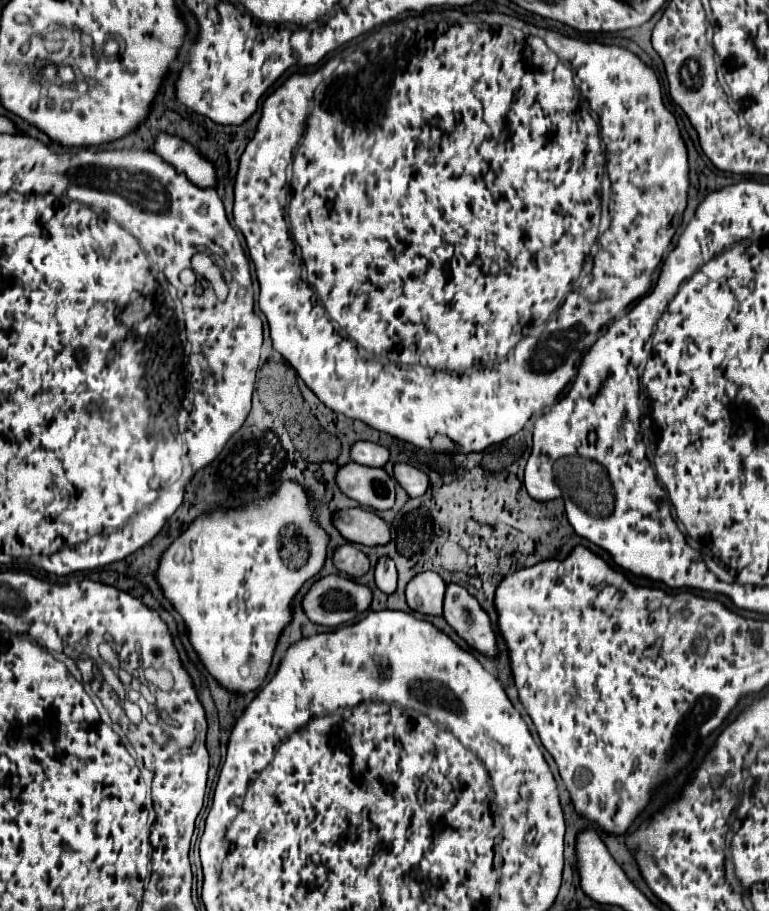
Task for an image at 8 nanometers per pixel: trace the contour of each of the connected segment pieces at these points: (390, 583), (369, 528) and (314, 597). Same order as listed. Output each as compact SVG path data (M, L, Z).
M380 557L374 567L374 579L380 591L394 593L396 591L396 567L390 557Z
M360 507L336 511L336 515L332 515L332 525L350 543L384 545L390 541L388 523L380 519L376 513Z
M328 575L310 585L310 589L302 599L302 609L310 621L326 627L338 627L342 623L352 621L358 613L368 609L370 601L372 601L372 593L366 585L358 585L352 579L346 579L340 575Z

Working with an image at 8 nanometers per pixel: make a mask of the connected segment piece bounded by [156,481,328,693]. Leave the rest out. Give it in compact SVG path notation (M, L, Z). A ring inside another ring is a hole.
M286 481L274 495L244 509L198 517L162 555L158 583L184 617L200 661L230 691L248 693L264 681L276 641L290 623L292 597L324 565L328 535L312 521L312 509L306 491Z

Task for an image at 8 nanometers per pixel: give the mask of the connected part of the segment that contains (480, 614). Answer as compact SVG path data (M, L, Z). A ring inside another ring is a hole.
M446 585L444 617L470 647L486 655L496 655L496 635L490 617L462 585Z

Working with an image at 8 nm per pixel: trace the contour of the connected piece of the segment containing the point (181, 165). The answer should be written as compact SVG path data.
M160 135L154 143L154 153L158 153L164 161L176 167L176 171L186 173L186 177L196 183L198 187L214 187L216 185L216 173L214 165L198 155L198 151L182 141L180 137L172 135Z

